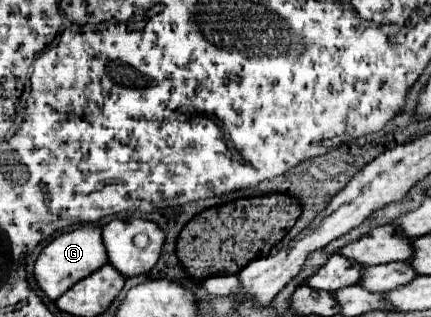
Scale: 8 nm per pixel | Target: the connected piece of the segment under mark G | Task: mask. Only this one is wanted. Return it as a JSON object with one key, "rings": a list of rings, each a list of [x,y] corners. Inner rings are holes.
{"rings":[[[80,227],[68,233],[58,235],[50,241],[34,263],[34,279],[38,287],[48,295],[48,299],[58,299],[66,289],[70,289],[76,281],[90,275],[94,269],[106,263],[106,249],[102,245],[102,229],[100,227]]]}

